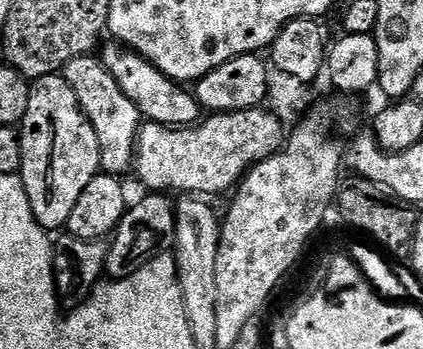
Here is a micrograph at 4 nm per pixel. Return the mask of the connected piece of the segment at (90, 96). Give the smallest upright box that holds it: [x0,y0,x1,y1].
[64,56,140,176]

